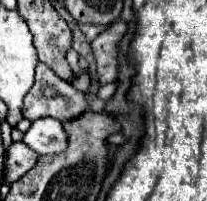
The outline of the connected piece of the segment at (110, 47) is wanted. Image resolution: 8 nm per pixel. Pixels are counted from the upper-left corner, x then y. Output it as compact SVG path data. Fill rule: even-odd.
M115 22L91 42L101 84L117 80L117 74L119 74L117 56L119 56L119 44L125 32L127 32L127 22Z

